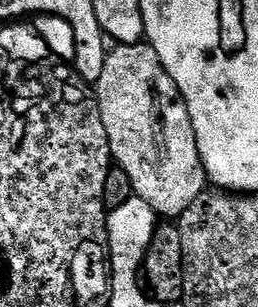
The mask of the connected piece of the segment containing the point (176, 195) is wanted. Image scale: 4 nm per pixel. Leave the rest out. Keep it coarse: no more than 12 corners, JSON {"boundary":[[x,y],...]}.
{"boundary":[[146,41],[94,83],[112,160],[167,221],[208,190],[193,121]]}

